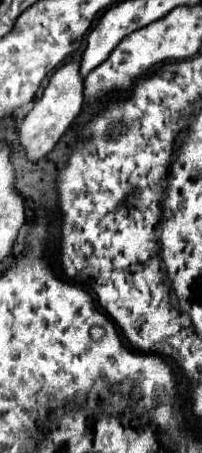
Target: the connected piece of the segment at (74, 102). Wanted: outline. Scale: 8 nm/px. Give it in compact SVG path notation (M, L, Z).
M69 61L63 67L59 67L57 73L53 73L43 97L35 103L35 107L29 111L29 115L19 125L19 139L27 151L29 161L41 159L57 145L61 135L79 115L81 105L83 105L83 77L79 75L79 61Z

